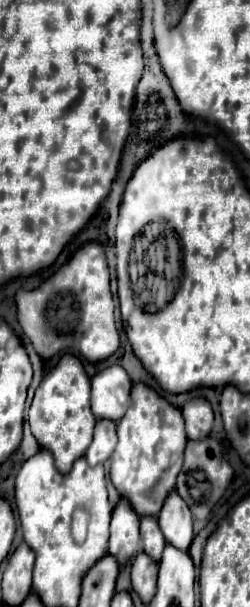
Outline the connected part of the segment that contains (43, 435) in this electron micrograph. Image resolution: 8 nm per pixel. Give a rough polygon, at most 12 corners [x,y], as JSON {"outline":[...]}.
{"outline":[[62,355],[28,409],[40,447],[68,473],[92,443],[90,377]]}

